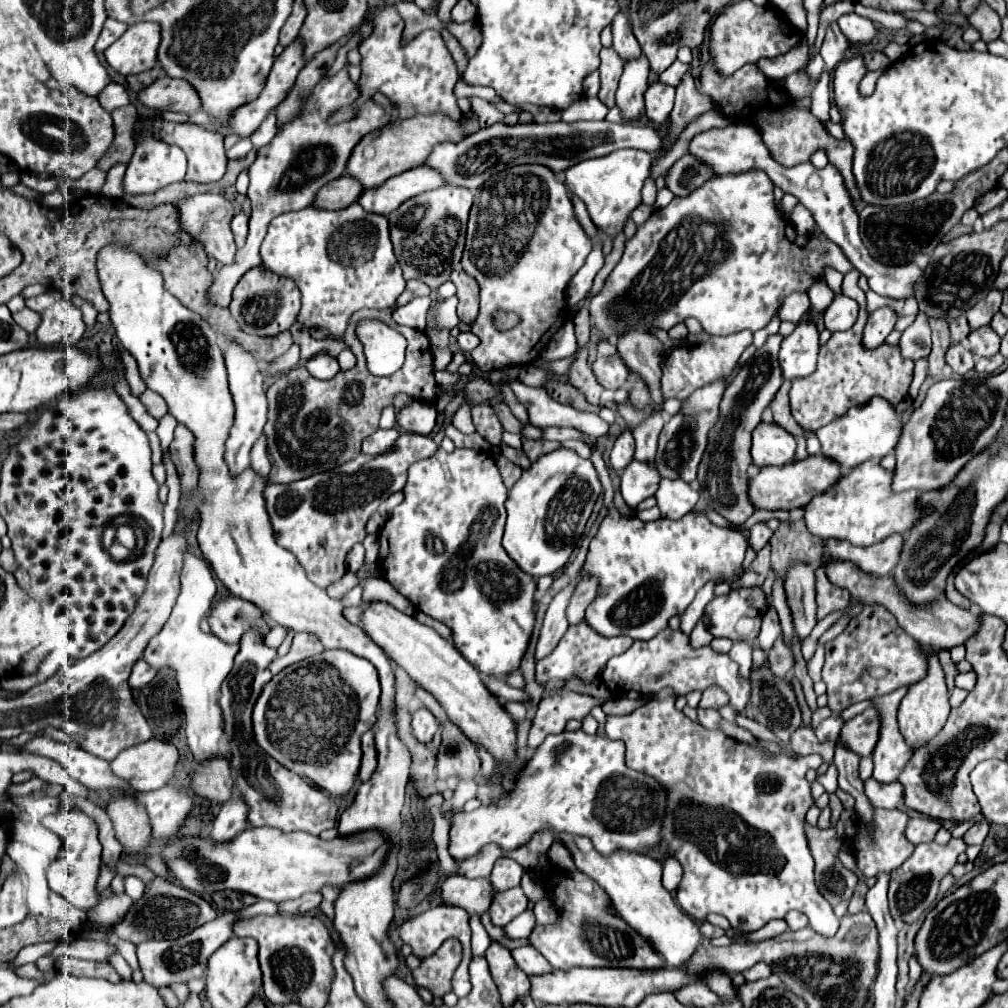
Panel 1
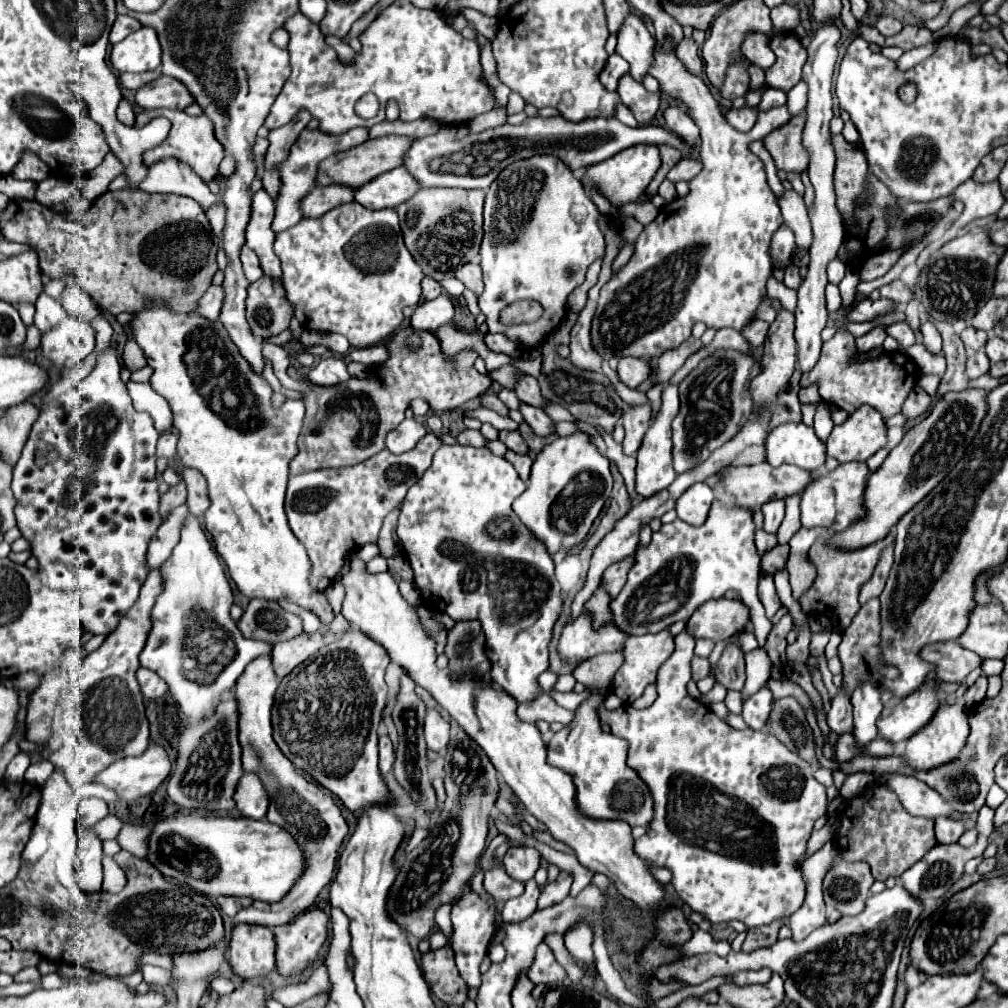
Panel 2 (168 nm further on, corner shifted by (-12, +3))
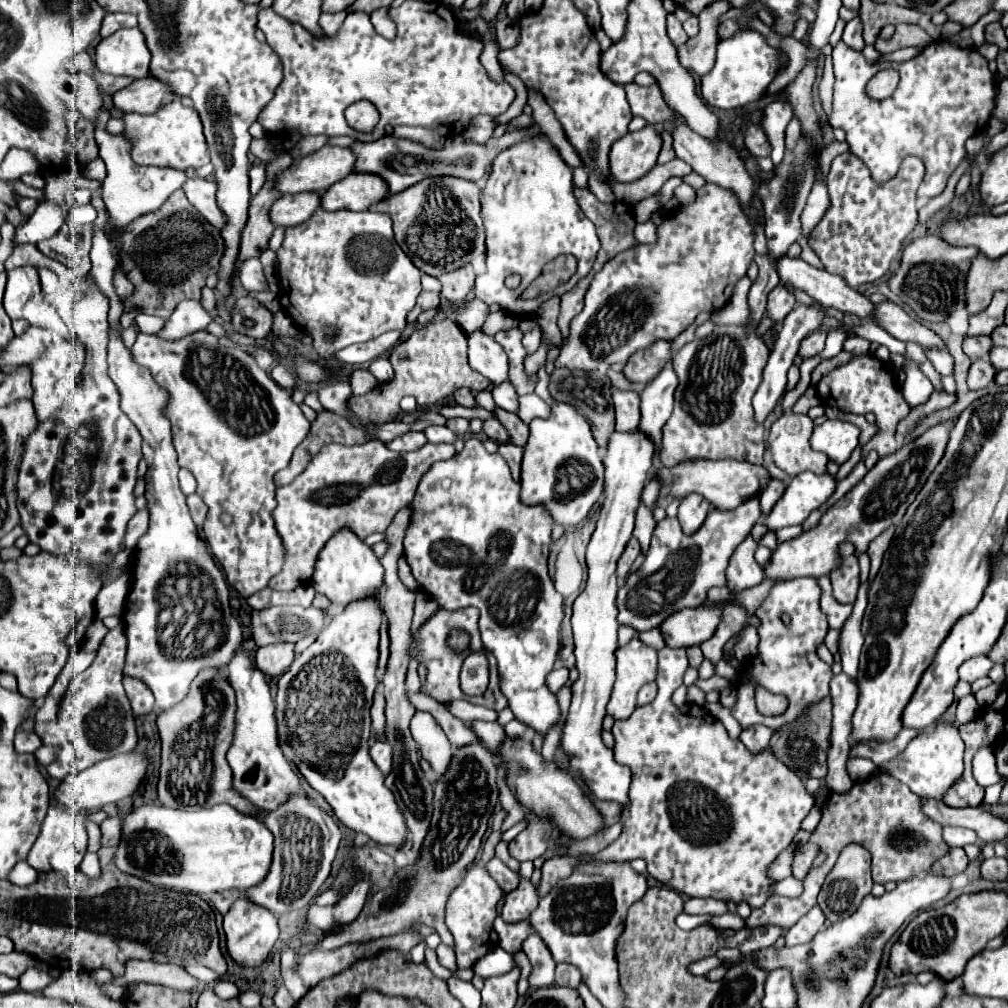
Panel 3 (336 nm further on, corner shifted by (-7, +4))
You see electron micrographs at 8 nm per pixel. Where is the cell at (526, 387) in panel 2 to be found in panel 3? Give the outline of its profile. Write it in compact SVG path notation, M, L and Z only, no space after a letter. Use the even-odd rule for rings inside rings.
M480 329L466 335L468 337L468 363L472 369L482 373L484 377L490 377L496 385L498 381L508 379L506 377L506 353L504 349L494 341L492 335L482 333Z

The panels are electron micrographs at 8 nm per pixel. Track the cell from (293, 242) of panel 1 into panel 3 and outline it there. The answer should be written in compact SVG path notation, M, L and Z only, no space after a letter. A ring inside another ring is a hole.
M316 209L312 213L312 217L296 227L290 227L286 229L286 237L284 237L284 243L282 247L278 249L278 283L280 283L280 291L282 297L282 305L286 307L286 311L298 321L298 325L312 337L312 347L316 349L316 353L322 357L322 359L334 359L334 353L342 347L348 347L352 343L364 343L364 341L370 341L370 339L376 339L378 335L386 333L386 331L392 331L392 329L398 329L398 331L404 331L406 327L406 315L410 313L410 309L416 305L416 297L420 295L420 269L414 267L414 263L406 257L406 253L402 253L402 249L398 249L398 243L394 241L394 233L392 233L392 221L388 215L384 213L374 213L374 211L362 211L362 213L350 213L350 211L334 211L334 213L326 213L324 209ZM328 325L334 325L338 329L338 339L334 343L326 343L324 341L324 327Z

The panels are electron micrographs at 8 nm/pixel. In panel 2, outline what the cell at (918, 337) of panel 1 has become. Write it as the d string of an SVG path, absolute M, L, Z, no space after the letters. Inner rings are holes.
M921 342L907 348L907 356L917 364L923 374L937 374L941 376L945 370L945 358L941 354L931 354Z

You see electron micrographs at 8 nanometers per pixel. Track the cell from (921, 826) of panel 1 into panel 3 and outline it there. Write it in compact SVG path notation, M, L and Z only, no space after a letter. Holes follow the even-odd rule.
M944 827L944 839L950 847L964 847L968 843L976 843L978 835L964 827Z

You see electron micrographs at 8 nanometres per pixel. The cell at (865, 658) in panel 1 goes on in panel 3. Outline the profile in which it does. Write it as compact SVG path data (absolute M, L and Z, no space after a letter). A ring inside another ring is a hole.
M972 657L970 661L966 661L962 667L960 667L960 679L962 681L968 681L968 683L974 683L976 679L980 679L980 677L986 677L988 675L988 671L992 669L992 661L988 659L988 657Z

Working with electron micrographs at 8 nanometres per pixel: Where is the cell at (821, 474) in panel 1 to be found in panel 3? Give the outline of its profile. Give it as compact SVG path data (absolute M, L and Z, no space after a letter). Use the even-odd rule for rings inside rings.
M688 459L672 469L660 469L658 479L662 485L670 487L668 499L684 499L690 493L702 495L708 503L712 503L716 509L734 509L740 505L742 499L752 497L762 489L762 481L766 481L770 473L766 467L756 467L750 463L742 461L732 461L732 459L722 459L722 461L710 461L710 459Z

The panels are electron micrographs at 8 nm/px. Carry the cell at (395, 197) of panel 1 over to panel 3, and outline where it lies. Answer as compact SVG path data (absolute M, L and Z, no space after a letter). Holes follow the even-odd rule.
M352 173L336 181L320 195L320 207L326 211L366 211L386 195L386 185L380 177L370 173Z

